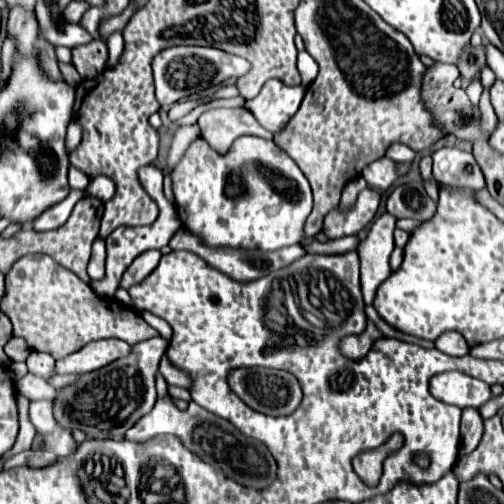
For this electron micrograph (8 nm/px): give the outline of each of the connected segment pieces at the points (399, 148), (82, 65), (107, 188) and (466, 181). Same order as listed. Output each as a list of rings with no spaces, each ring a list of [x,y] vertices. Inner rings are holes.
[[[391,144],[387,148],[385,156],[395,160],[395,162],[413,162],[415,160],[415,152],[409,146],[403,146],[403,144]]]
[[[91,40],[85,46],[73,48],[73,66],[81,78],[95,78],[107,66],[108,48],[101,40]]]
[[[101,176],[93,178],[93,180],[89,182],[87,190],[85,190],[87,196],[95,196],[95,198],[99,198],[99,200],[103,200],[103,202],[105,202],[107,198],[111,198],[113,192],[115,192],[115,184],[113,184],[109,178],[101,178]]]
[[[441,148],[433,152],[431,158],[433,158],[433,176],[439,184],[471,190],[485,188],[485,178],[471,152],[459,148]]]

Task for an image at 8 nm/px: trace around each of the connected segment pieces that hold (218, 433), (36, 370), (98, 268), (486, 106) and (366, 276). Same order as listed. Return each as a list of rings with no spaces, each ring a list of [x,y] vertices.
[[[169,394],[165,398],[157,398],[153,410],[149,414],[145,414],[139,422],[135,422],[125,432],[125,438],[133,440],[133,442],[145,442],[147,438],[153,438],[157,434],[177,436],[199,458],[203,458],[209,464],[219,466],[229,478],[233,478],[245,486],[263,488],[263,486],[269,486],[271,480],[275,480],[277,464],[263,444],[257,442],[257,446],[255,446],[253,440],[249,440],[247,436],[241,436],[241,432],[235,430],[235,426],[227,424],[223,418],[213,418],[211,412],[203,410],[197,404],[189,404],[189,408],[185,412],[181,412],[173,404]]]
[[[31,352],[31,354],[27,356],[25,364],[27,364],[29,372],[33,372],[33,374],[39,374],[39,376],[43,376],[43,378],[53,376],[53,366],[55,366],[55,362],[53,362],[53,358],[51,358],[49,354],[45,354],[45,352]]]
[[[101,236],[93,242],[93,256],[87,266],[87,274],[91,280],[97,280],[105,274],[105,240]]]
[[[483,90],[481,94],[481,102],[479,102],[479,108],[481,108],[481,122],[483,122],[483,130],[487,134],[491,134],[495,130],[495,124],[497,124],[497,116],[493,112],[493,106],[489,102],[489,92]]]
[[[391,214],[379,216],[371,226],[369,236],[357,248],[361,258],[361,290],[365,304],[373,304],[379,284],[391,276],[389,256],[395,248],[395,222],[397,218],[393,218]]]

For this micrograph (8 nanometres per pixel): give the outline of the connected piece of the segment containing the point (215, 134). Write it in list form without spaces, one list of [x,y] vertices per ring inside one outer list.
[[[211,108],[205,110],[199,120],[201,136],[215,148],[217,152],[227,152],[231,142],[239,136],[253,134],[261,138],[273,138],[273,134],[259,126],[259,122],[253,120],[253,114],[245,108]]]

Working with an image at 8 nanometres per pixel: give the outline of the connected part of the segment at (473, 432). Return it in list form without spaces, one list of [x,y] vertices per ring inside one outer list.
[[[465,408],[461,414],[459,456],[471,453],[483,434],[483,418],[475,408]]]

